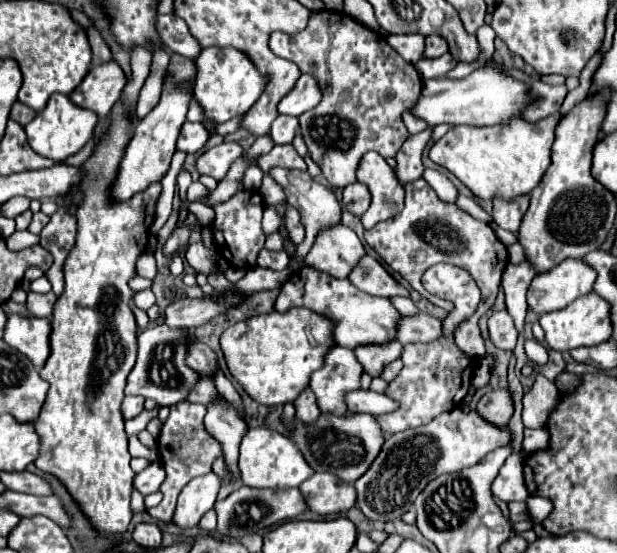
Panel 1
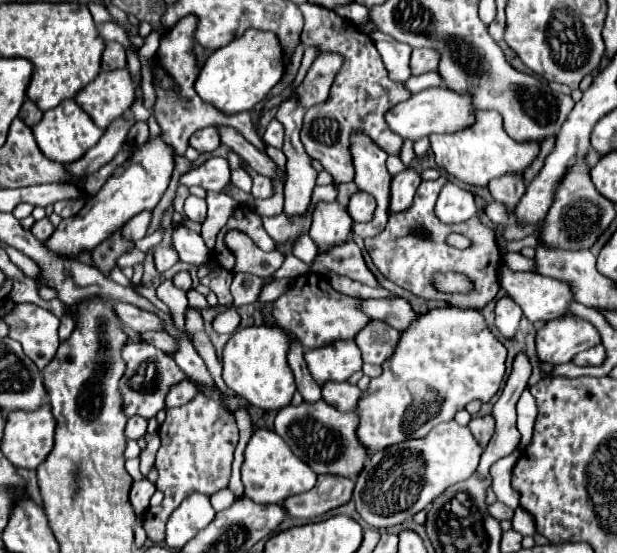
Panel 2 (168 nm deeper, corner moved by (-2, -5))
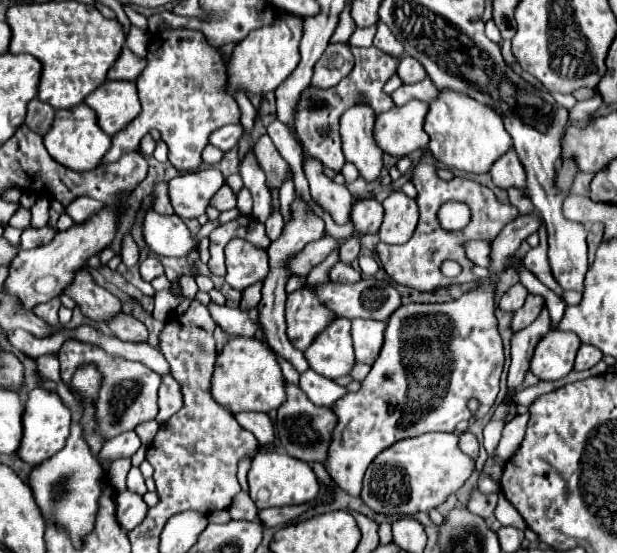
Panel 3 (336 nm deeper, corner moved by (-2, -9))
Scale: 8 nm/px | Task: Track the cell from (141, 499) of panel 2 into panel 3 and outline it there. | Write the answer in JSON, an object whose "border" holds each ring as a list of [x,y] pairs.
{"border":[[[123,491],[117,495],[117,521],[131,531],[135,525],[139,525],[149,511],[149,505],[143,501],[143,495],[133,491]]]}

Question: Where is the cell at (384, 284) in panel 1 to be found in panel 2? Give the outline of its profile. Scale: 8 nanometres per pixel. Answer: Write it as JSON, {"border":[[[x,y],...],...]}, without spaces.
{"border":[[[347,241],[347,245],[337,245],[331,253],[323,253],[317,255],[311,271],[317,273],[339,273],[345,277],[351,277],[355,281],[361,281],[365,285],[377,287],[377,279],[373,277],[373,273],[367,269],[361,249],[357,247],[355,241]]]}

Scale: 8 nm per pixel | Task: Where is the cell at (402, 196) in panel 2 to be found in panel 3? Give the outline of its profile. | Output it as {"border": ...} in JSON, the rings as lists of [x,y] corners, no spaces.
{"border":[[[393,191],[387,199],[383,199],[383,209],[385,209],[385,219],[379,229],[381,241],[389,245],[405,243],[415,231],[419,219],[419,209],[415,199],[407,197],[403,191]]]}

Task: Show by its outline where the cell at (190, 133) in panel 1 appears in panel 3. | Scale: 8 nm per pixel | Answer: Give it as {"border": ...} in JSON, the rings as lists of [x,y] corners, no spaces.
{"border":[[[225,125],[223,129],[217,129],[209,135],[209,145],[221,149],[221,151],[229,151],[237,145],[239,137],[243,135],[243,127],[241,125]]]}

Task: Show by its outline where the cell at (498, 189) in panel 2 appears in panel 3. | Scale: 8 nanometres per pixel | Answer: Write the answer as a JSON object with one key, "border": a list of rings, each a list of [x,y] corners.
{"border":[[[515,151],[503,155],[501,161],[497,161],[491,167],[491,177],[493,177],[493,183],[505,191],[511,187],[525,189],[525,169],[517,159]]]}

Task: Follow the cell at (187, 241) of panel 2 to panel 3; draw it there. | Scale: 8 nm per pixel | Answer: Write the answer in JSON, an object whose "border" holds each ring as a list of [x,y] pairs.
{"border":[[[149,211],[145,217],[143,237],[149,249],[161,257],[187,257],[197,249],[197,241],[189,227],[177,215],[165,217]]]}

